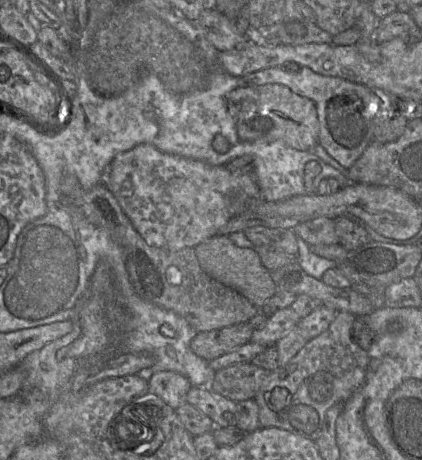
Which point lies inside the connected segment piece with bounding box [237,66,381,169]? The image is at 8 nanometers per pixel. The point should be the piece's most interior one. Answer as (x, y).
(345, 109)

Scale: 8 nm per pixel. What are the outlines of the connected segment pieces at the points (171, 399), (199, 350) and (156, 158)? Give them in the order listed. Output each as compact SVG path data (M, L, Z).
M173 371L156 372L150 376L148 383L149 393L158 396L174 410L186 402L186 395L192 387L187 377Z
M239 323L207 332L198 332L190 342L191 350L210 361L251 340L253 329L248 323Z
M148 143L139 144L117 154L107 167L103 182L144 241L149 246L170 251L195 248L218 235L219 230L230 219L247 210L250 198L260 196L257 181L252 173L230 171L225 165L212 166L200 160L168 154Z

